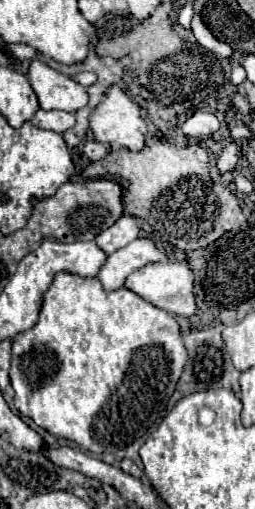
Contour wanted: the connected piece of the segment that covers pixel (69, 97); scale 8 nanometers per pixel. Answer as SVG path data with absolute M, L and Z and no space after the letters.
M41 60L31 62L27 78L29 78L31 88L35 90L35 94L39 98L39 106L43 110L77 112L79 108L87 106L87 100L89 102L99 100L97 102L99 104L105 95L103 94L103 78L99 78L99 74L97 74L94 87L87 89L83 88L79 82L75 82L73 78L53 70L51 66L47 66Z

